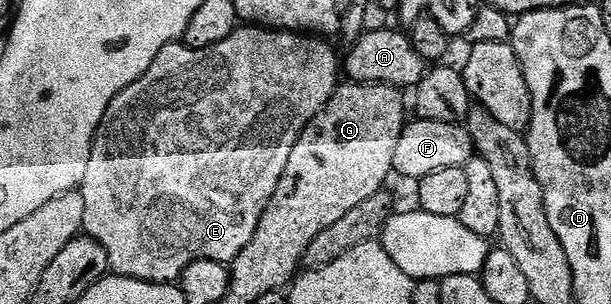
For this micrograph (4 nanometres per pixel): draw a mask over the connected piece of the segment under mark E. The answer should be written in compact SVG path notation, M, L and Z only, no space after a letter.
M256 24L238 25L237 31L227 36L227 40L219 40L219 44L202 50L193 50L186 46L184 41L178 40L167 44L163 52L155 56L151 68L142 78L135 80L135 84L123 88L123 92L115 96L105 113L97 141L93 143L91 164L88 165L87 176L79 188L85 200L84 233L99 240L107 248L109 268L114 275L144 282L173 284L191 264L199 260L232 264L239 252L243 252L243 248L251 244L255 232L261 226L261 218L276 196L279 184L287 172L287 164L291 160L291 152L295 152L295 144L337 93L337 77L342 77L343 66L339 61L339 54L337 58L336 52L325 42L328 41L321 36L310 36L291 30L275 30Z

